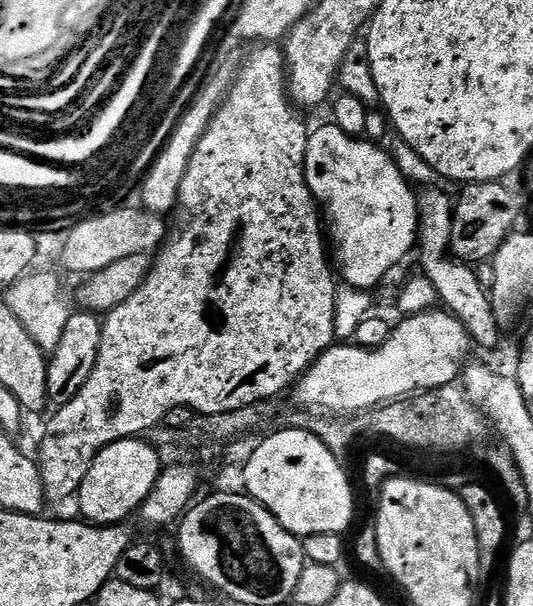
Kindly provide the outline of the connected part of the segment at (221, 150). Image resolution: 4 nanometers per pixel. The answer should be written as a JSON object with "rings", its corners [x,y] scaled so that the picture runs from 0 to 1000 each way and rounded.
{"rings":[[[488,74],[488,79],[460,101],[458,112],[454,109],[448,112],[443,129],[435,134],[435,145],[420,158],[420,168],[405,182],[403,193],[394,200],[386,219],[379,219],[356,259],[349,292],[341,292],[334,347],[326,355],[330,376],[326,373],[321,376],[319,386],[291,422],[295,427],[289,427],[280,439],[278,454],[266,464],[263,475],[244,490],[236,490],[229,503],[221,503],[193,521],[188,581],[167,627],[143,655],[105,678],[107,685],[92,695],[90,706],[83,711],[71,762],[75,785],[83,795],[83,822],[92,832],[120,830],[133,817],[137,822],[148,812],[154,794],[161,794],[161,781],[169,781],[169,767],[176,754],[184,754],[191,739],[225,724],[268,719],[272,716],[268,711],[283,713],[306,700],[319,675],[349,670],[366,682],[400,685],[501,667],[501,658],[529,650],[540,637],[542,644],[591,599],[593,591],[625,571],[630,559],[627,510],[634,467],[627,459],[617,422],[612,419],[612,388],[604,380],[604,355],[570,295],[570,261],[582,210],[570,205],[570,196],[561,188],[568,190],[540,153],[531,83],[518,74]]]}

